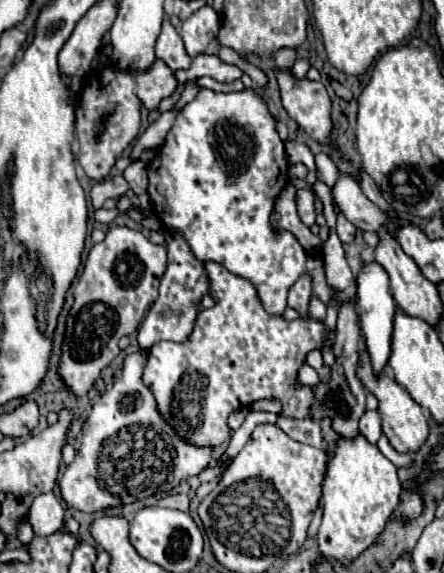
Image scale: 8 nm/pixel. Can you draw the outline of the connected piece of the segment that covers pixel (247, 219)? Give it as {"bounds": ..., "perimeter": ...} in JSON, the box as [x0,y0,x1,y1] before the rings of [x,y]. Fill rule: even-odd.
{"bounds":[147,89,333,315],"perimeter":[[[201,89],[197,97],[177,115],[175,125],[167,133],[165,145],[147,167],[149,197],[157,219],[161,219],[165,227],[179,231],[197,259],[217,261],[227,271],[247,277],[257,287],[257,295],[267,313],[283,315],[287,303],[285,289],[289,289],[301,273],[309,273],[313,277],[313,295],[317,295],[323,303],[333,297],[333,291],[325,283],[323,259],[305,255],[305,249],[291,233],[275,233],[271,229],[269,217],[277,195],[289,181],[289,163],[283,141],[275,129],[275,119],[257,93],[251,89],[241,93],[213,93],[209,89]]]}

